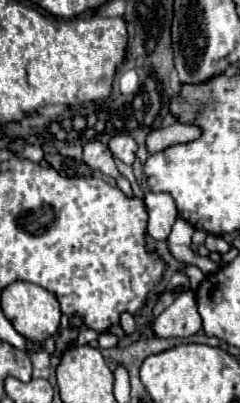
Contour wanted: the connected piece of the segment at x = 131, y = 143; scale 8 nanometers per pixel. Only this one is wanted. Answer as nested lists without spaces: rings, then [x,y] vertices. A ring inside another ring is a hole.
[[[118,134],[114,136],[110,142],[108,142],[112,154],[116,158],[120,158],[124,164],[134,164],[136,160],[136,150],[138,150],[138,144],[132,136],[126,136],[126,134]]]

